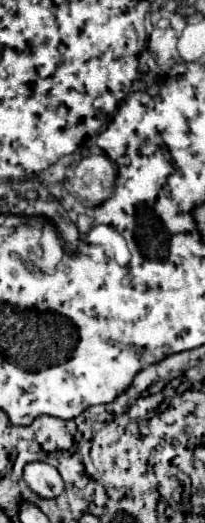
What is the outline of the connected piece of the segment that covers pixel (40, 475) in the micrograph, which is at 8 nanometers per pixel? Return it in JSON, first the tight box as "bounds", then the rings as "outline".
{"bounds":[23,463,65,499],"outline":[[[29,463],[29,467],[25,467],[23,479],[41,499],[57,499],[65,491],[59,471],[49,463]]]}

